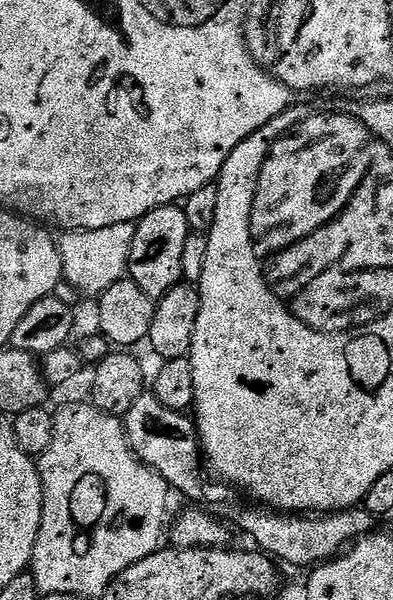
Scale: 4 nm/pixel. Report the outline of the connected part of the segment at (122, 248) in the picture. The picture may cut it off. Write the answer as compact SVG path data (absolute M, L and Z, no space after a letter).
M136 223L107 226L103 230L69 230L60 237L61 270L63 279L77 288L78 293L85 292L93 298L119 282L129 271L131 242L135 242Z

